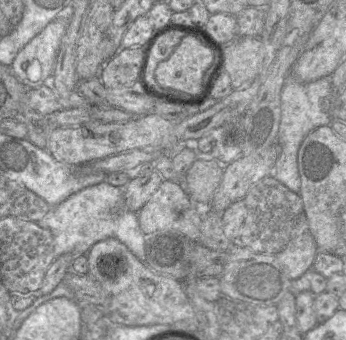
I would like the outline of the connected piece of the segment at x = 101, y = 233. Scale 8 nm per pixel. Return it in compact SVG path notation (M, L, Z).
M104 181L87 187L73 194L57 206L51 207L45 217L37 224L52 233L56 258L63 254L86 255L94 244L109 238L115 238L123 243L140 261L144 262L146 256L145 235L139 227L137 214L122 210L122 188L111 186Z

